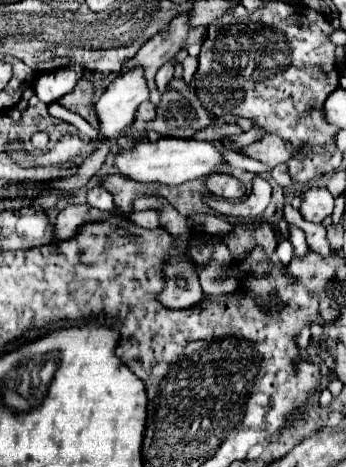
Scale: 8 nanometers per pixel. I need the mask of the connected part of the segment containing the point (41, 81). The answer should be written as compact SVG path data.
M64 67L64 69L54 69L48 73L42 73L36 79L34 91L46 105L52 105L64 93L70 93L74 89L74 85L82 77L82 73L84 73L84 67Z

